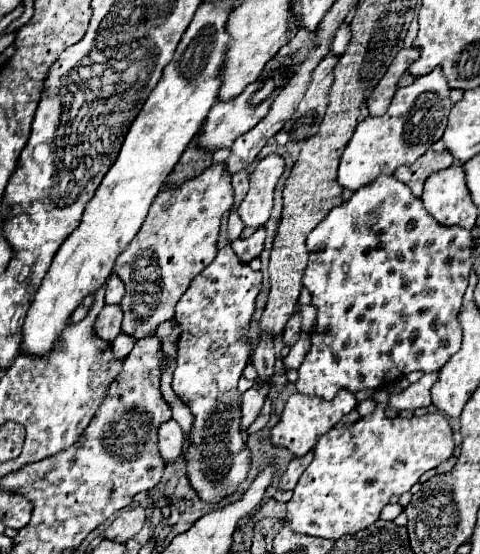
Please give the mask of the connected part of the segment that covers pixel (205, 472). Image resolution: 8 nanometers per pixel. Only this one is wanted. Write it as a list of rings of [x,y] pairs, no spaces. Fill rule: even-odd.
[[[230,245],[218,251],[216,259],[202,271],[186,293],[180,297],[176,305],[176,323],[180,327],[180,339],[178,339],[178,365],[172,379],[172,389],[182,401],[190,407],[194,413],[194,425],[190,435],[190,449],[186,451],[184,459],[188,461],[188,477],[192,487],[198,491],[200,499],[204,501],[220,501],[226,495],[232,495],[240,481],[244,481],[246,471],[250,467],[250,451],[244,443],[244,437],[240,435],[238,423],[240,423],[240,393],[236,389],[238,379],[242,377],[242,371],[248,363],[250,355],[250,343],[244,337],[254,313],[254,301],[262,289],[262,273],[250,269],[250,265],[242,265],[238,261],[238,255],[232,251]]]

